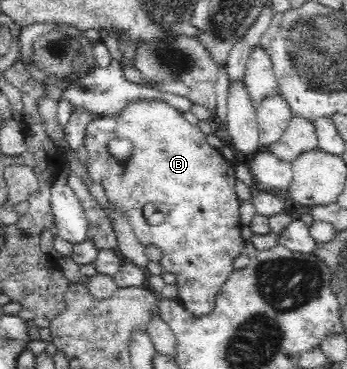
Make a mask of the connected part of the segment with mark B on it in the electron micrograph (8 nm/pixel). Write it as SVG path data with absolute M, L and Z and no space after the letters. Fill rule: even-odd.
M156 101L133 105L120 119L92 119L86 126L83 147L89 156L88 171L93 182L104 187L110 202L125 206L140 242L144 246L158 248L161 270L176 276L177 300L186 312L195 319L210 314L222 283L234 272L233 260L245 252L238 217L241 202L235 192L234 182L237 179L234 166L207 144L206 136L196 125L190 125L182 113ZM120 137L132 140L134 154L130 160L118 164L108 156L106 145L111 139ZM151 202L162 202L168 206L168 213L161 224L149 224L142 213L144 206Z

